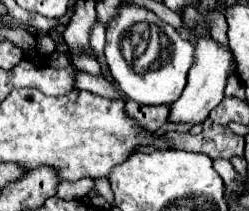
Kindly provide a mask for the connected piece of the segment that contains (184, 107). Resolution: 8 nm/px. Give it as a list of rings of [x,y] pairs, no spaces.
[[[211,36],[197,38],[193,48],[195,48],[193,66],[189,70],[187,86],[181,98],[175,104],[171,104],[171,122],[195,122],[195,124],[203,122],[209,116],[209,112],[223,100],[223,88],[233,66],[233,52],[227,46],[213,40]]]

